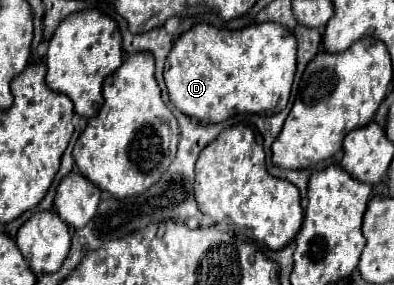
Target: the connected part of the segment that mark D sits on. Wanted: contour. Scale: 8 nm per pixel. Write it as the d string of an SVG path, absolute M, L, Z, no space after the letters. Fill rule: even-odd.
M200 23L174 41L164 65L164 81L176 109L206 123L222 123L238 113L276 115L290 97L294 55L296 37L278 23L254 23L240 31Z

